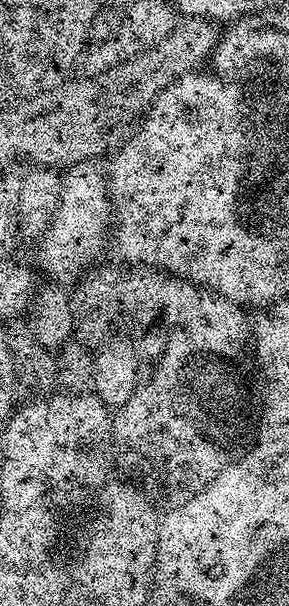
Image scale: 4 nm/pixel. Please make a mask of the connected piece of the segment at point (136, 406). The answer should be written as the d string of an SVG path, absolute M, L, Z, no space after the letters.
M98 265L89 273L79 278L72 291L72 302L79 312L83 311L103 311L108 313L115 324L124 332L126 338L131 339L134 348L138 351L138 380L136 389L124 405L117 408L112 415L112 426L114 429L114 441L112 444L112 463L115 468L123 471L125 482L134 484L140 493L148 499L150 503L163 512L174 511L178 507L184 507L192 497L200 494L206 486L224 469L228 469L238 459L243 459L250 451L254 439L258 436L258 422L262 419L262 405L264 402L264 387L260 382L260 368L254 353L252 342L252 319L243 308L237 303L228 301L220 297L215 291L209 291L207 287L199 287L197 283L190 283L186 279L181 279L175 275L170 275L166 271L158 271L154 267L135 266L133 270L126 265L118 267L102 267Z

